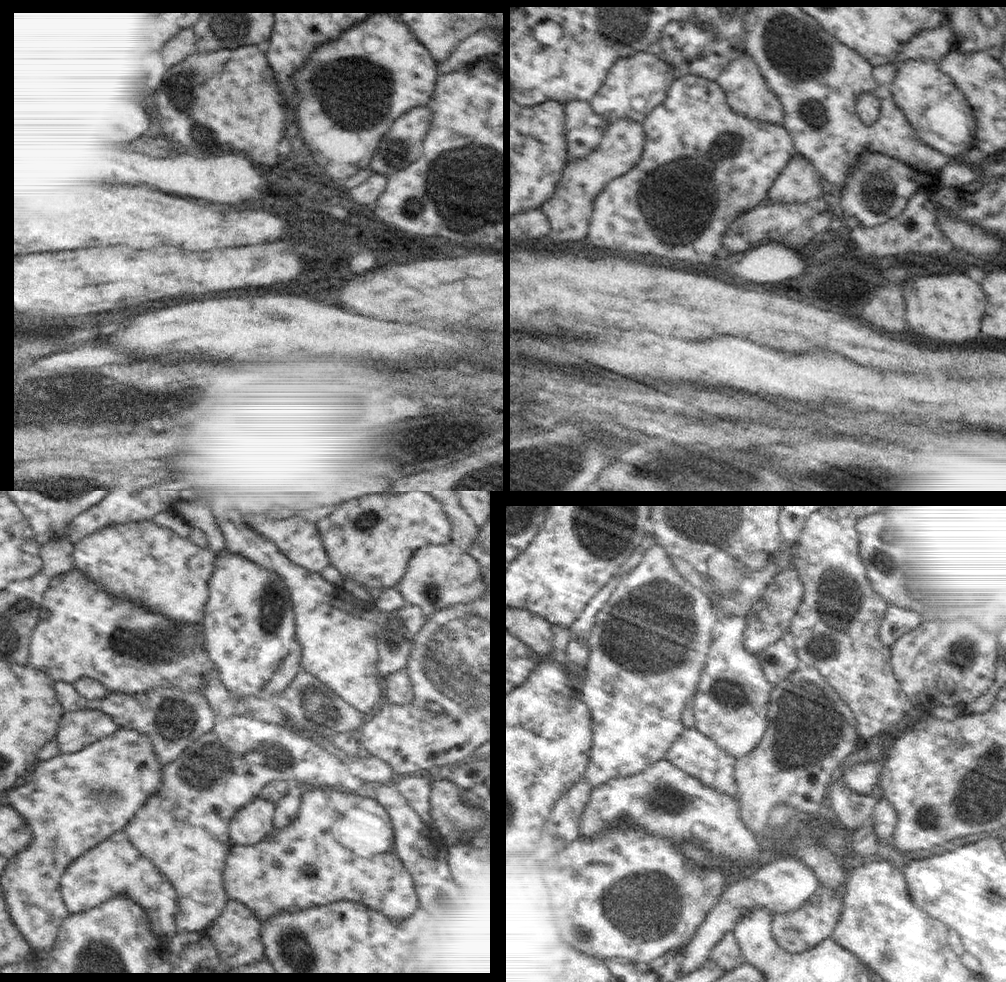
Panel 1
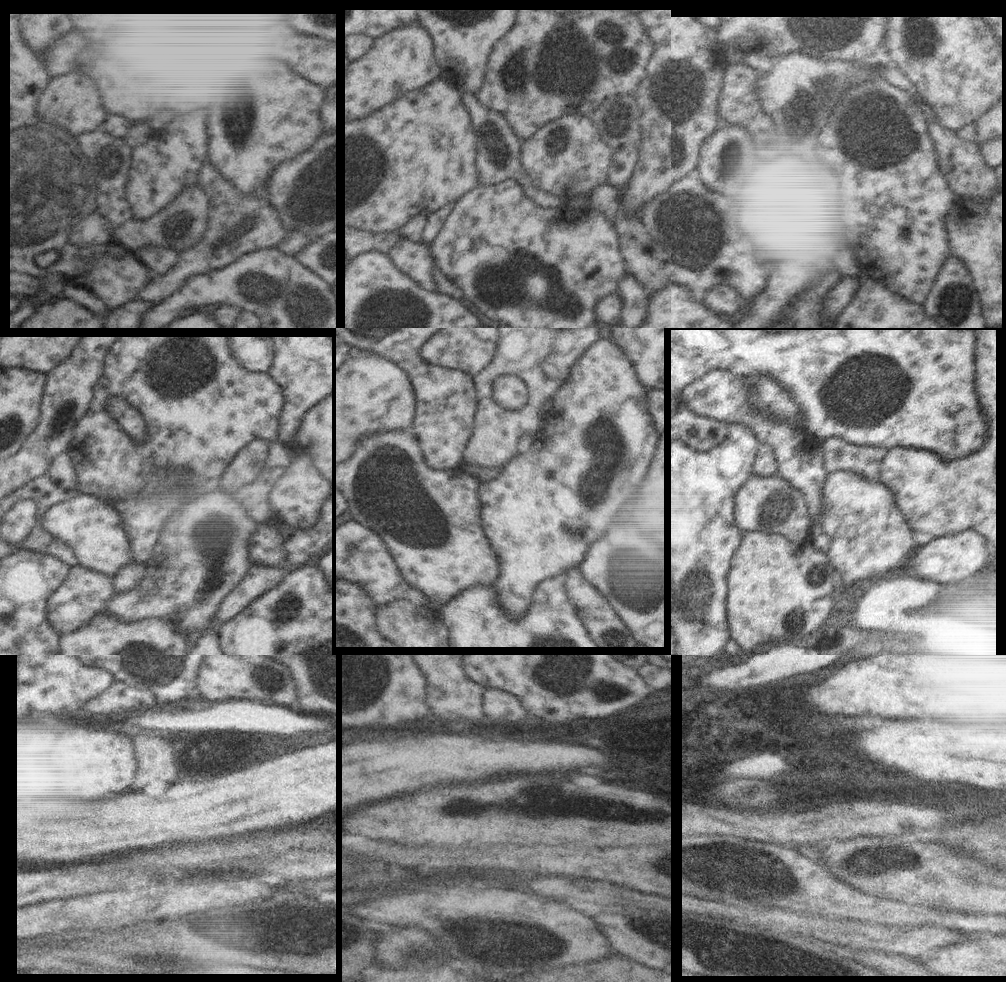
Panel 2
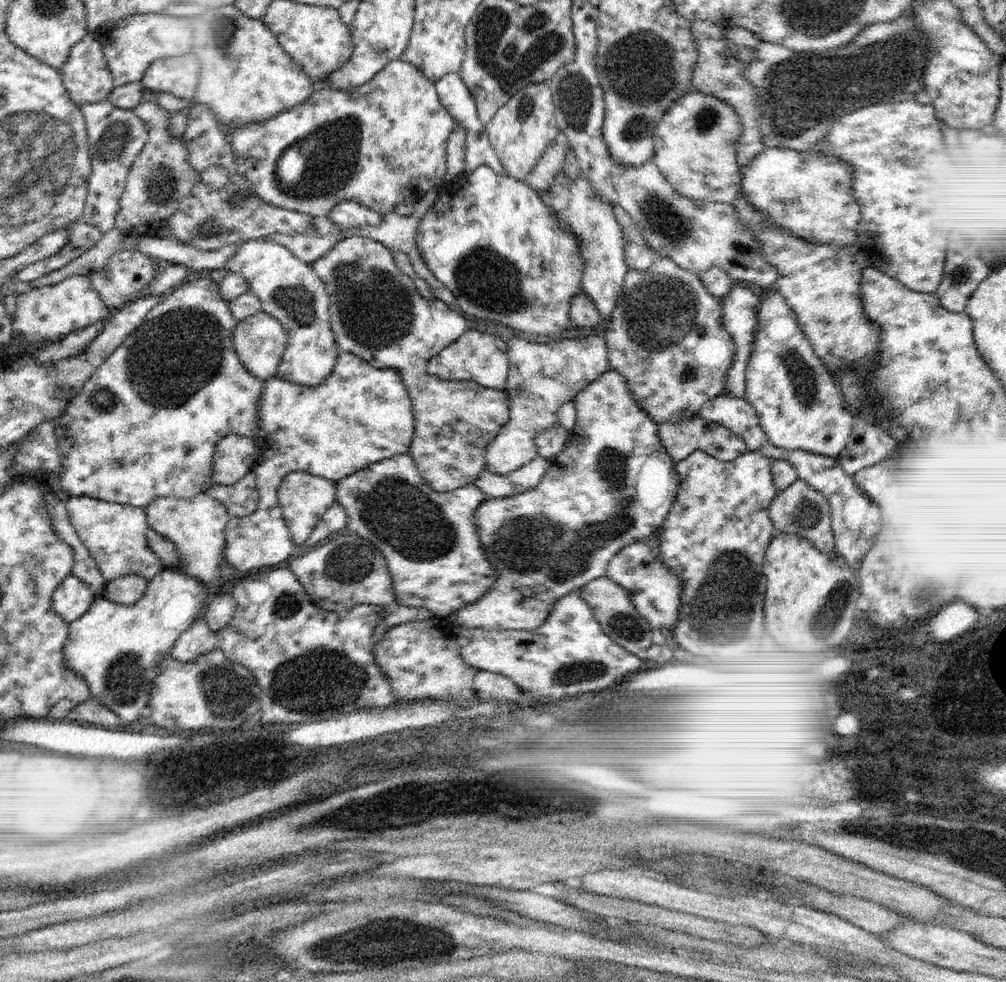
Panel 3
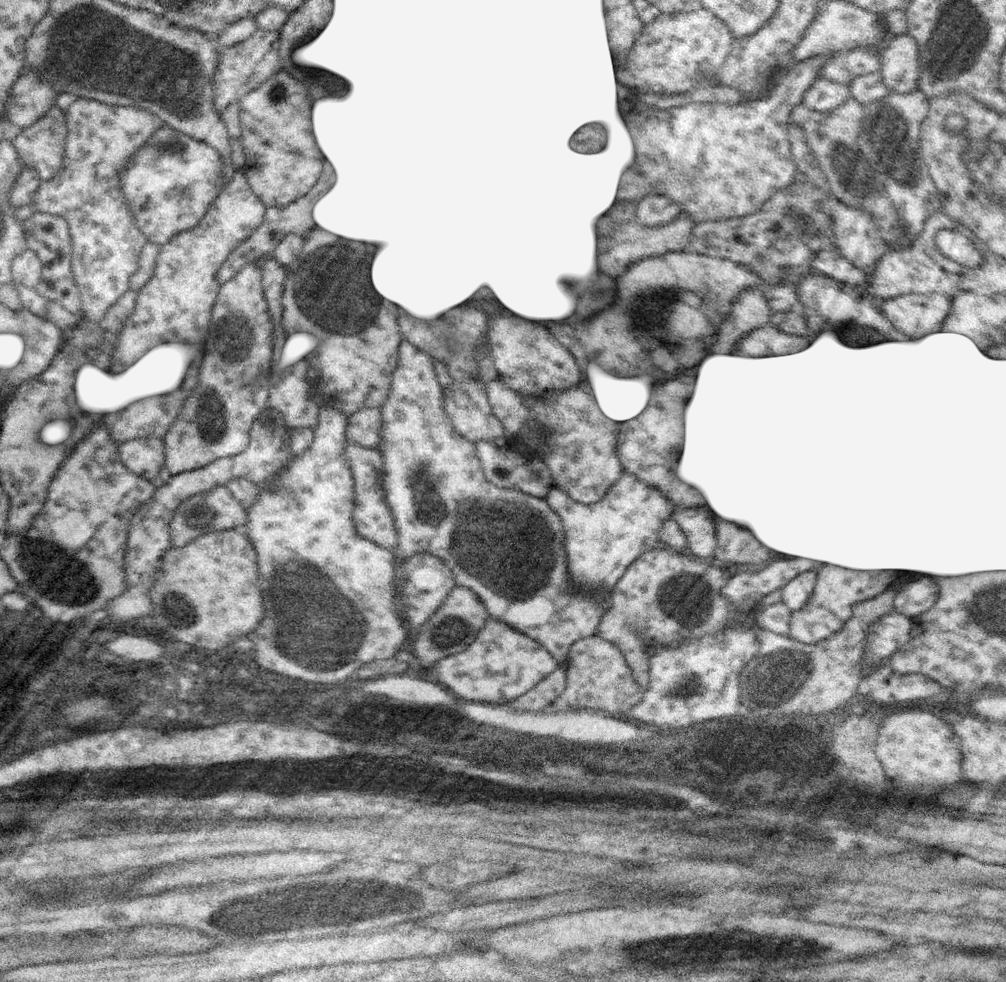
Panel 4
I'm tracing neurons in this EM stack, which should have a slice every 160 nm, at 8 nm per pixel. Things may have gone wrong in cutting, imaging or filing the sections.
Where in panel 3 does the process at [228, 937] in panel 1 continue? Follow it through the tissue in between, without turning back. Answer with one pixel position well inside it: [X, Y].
[233, 457]

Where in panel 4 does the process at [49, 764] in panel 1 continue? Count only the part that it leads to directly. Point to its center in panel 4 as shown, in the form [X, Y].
[666, 309]

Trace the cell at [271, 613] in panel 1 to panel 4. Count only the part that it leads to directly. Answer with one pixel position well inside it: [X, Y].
[758, 63]

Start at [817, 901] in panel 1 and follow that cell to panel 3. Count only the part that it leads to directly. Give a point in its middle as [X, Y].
[678, 440]

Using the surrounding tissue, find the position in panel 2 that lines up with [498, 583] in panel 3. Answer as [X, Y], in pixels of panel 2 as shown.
[484, 580]

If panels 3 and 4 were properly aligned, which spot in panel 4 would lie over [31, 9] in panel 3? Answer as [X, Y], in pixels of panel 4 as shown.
[974, 7]

